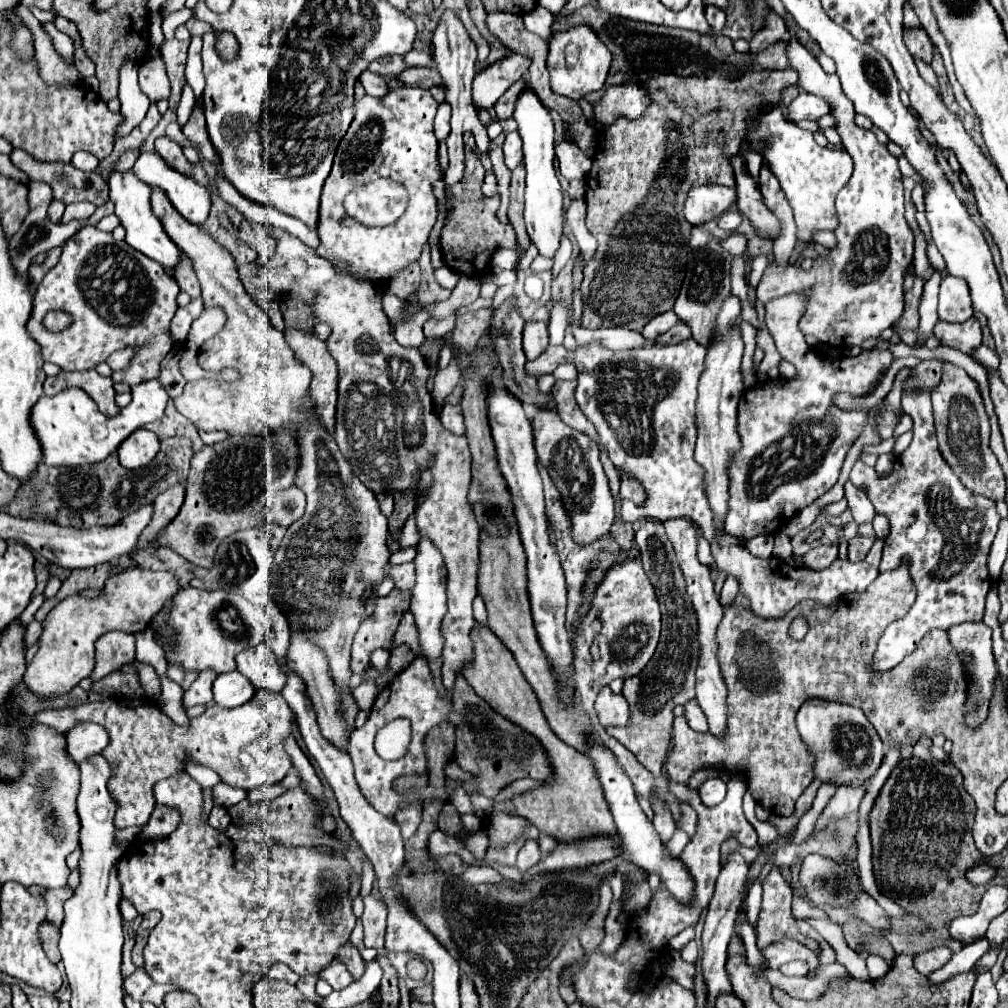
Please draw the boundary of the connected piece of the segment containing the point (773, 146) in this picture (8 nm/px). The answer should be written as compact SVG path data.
M769 106L769 110L761 110L761 114L757 114L757 122L749 124L749 142L765 142L765 162L769 162L771 172L781 182L781 188L795 212L797 238L801 238L807 244L811 240L811 232L815 228L817 230L835 230L835 226L837 226L835 194L847 184L847 180L853 174L853 160L849 158L849 152L845 148L817 146L817 142L813 140L813 134L809 130L799 128L793 122L787 122L783 118L779 106Z

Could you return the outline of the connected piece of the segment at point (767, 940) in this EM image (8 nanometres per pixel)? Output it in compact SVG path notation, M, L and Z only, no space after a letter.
M773 868L773 872L763 882L763 904L761 904L759 924L757 924L759 950L785 936L803 940L791 916L791 900L793 900L791 886L781 876L781 872Z

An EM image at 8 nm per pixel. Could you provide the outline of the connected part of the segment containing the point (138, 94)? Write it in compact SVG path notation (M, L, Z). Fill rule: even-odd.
M129 60L123 62L121 70L119 70L119 100L121 100L121 114L123 114L123 124L117 130L117 138L129 134L129 130L133 130L147 114L149 108L149 98L141 92L139 84L137 84L137 70L139 64Z

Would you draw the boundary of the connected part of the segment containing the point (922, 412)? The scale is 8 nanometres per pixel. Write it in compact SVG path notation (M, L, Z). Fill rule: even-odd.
M905 394L901 402L903 410L913 418L913 440L907 450L897 456L893 470L885 476L879 476L875 468L857 460L849 478L857 488L867 492L877 514L887 516L891 524L879 572L895 570L903 564L903 558L907 558L911 580L917 590L909 614L889 624L879 638L873 668L881 672L895 668L911 654L929 630L949 630L961 622L981 622L985 596L991 588L987 556L999 526L995 502L967 490L937 452L929 394Z

